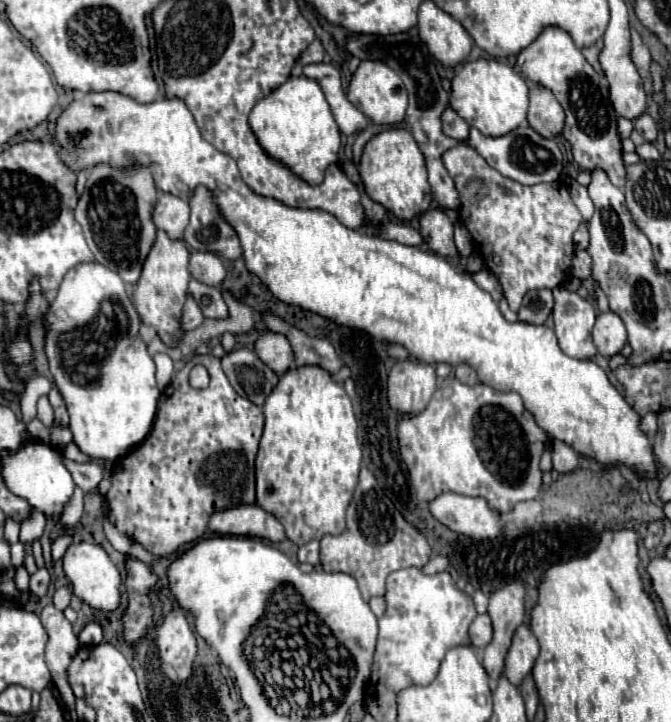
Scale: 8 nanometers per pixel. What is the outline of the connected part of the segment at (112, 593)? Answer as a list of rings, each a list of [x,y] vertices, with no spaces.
[[[90,542],[70,544],[64,552],[62,564],[64,564],[64,574],[68,576],[68,580],[72,584],[72,592],[78,598],[82,598],[90,608],[98,608],[98,610],[116,610],[118,608],[122,578],[102,546],[90,544]]]

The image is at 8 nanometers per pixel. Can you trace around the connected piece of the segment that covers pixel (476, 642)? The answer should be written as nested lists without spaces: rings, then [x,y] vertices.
[[[480,614],[476,616],[476,620],[472,622],[470,626],[470,642],[474,648],[482,650],[490,644],[492,640],[492,622],[490,622],[490,616],[488,614]]]

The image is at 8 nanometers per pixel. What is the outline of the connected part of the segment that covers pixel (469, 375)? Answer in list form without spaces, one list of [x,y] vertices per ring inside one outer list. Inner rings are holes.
[[[460,364],[460,366],[456,366],[456,370],[454,370],[454,374],[456,374],[456,378],[460,380],[460,382],[464,382],[464,384],[476,384],[478,382],[478,376],[476,376],[476,370],[474,368],[470,368],[468,364]]]

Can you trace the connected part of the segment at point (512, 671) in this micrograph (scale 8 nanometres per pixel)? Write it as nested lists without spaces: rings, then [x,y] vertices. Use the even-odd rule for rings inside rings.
[[[520,624],[512,636],[512,644],[506,654],[506,668],[504,676],[518,686],[524,676],[532,670],[536,658],[538,658],[538,640],[532,634],[532,630],[526,624]]]

